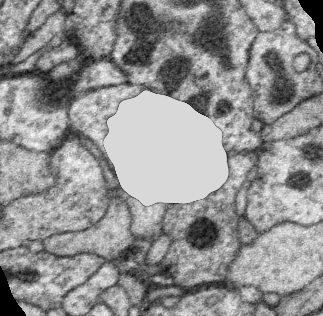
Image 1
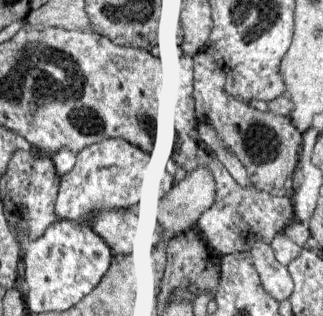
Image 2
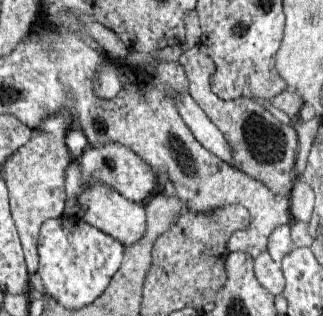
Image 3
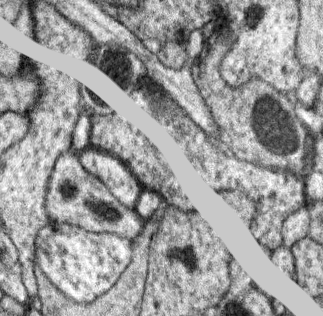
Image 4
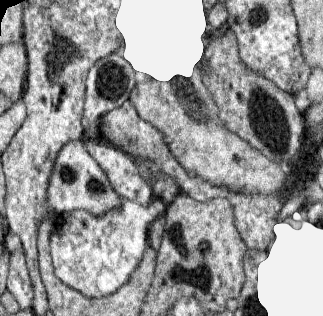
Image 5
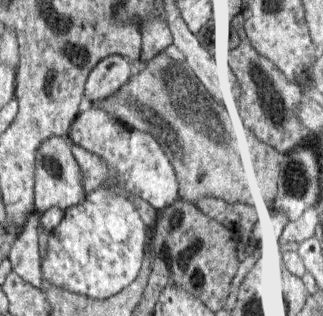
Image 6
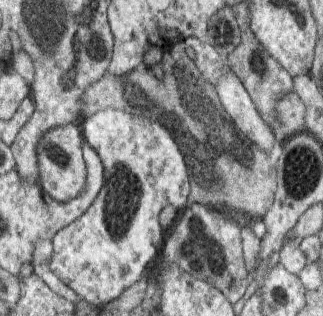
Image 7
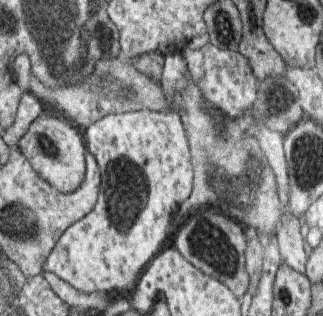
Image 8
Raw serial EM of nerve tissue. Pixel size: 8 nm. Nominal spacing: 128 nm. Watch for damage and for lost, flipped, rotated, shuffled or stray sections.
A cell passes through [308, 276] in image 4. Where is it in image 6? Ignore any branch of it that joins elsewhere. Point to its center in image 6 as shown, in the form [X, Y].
[311, 251]

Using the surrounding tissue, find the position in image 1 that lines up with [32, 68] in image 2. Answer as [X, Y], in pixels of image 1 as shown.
[201, 13]

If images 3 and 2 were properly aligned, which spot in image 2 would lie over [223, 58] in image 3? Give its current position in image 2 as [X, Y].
[235, 58]

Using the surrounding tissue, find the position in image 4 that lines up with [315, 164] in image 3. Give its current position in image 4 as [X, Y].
[322, 156]

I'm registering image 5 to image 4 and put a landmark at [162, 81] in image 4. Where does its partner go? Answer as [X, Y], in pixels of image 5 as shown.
[156, 88]

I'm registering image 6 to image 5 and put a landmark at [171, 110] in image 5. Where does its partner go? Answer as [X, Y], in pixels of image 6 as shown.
[166, 111]

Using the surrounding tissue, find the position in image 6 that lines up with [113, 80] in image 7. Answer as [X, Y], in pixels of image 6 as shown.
[103, 82]

